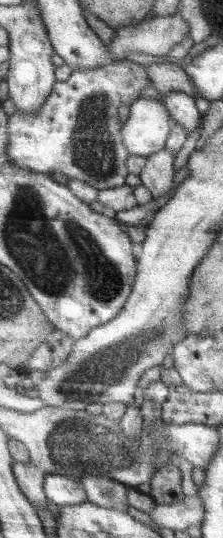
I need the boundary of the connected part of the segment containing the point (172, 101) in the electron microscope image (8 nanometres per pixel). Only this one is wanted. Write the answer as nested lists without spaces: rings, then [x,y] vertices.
[[[180,91],[162,96],[162,102],[164,102],[173,122],[180,125],[186,134],[190,134],[196,129],[201,118],[201,113],[194,105],[194,99],[194,97]]]

